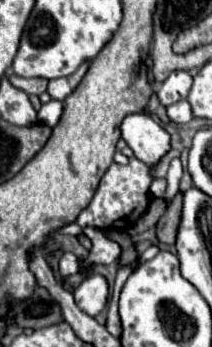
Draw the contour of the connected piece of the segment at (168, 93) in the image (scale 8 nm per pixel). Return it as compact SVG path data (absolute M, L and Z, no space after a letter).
M173 71L163 83L155 85L155 91L159 95L159 101L165 107L169 107L169 105L173 105L177 101L187 99L191 83L193 83L193 79L191 79L191 75L187 71Z

